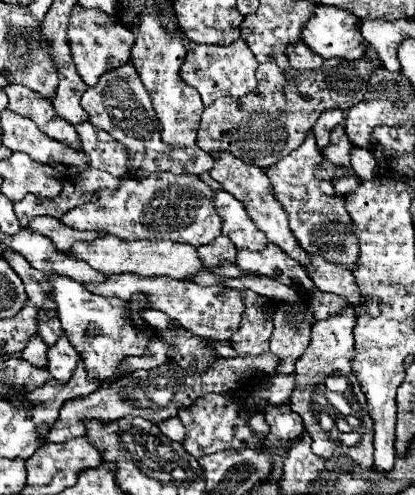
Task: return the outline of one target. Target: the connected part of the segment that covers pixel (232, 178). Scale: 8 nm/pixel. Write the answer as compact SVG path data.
M223 151L223 155L219 155L219 157L215 159L215 165L213 165L213 169L209 171L209 175L211 175L215 181L219 181L221 187L223 187L227 193L231 193L235 199L239 199L239 201L245 205L245 209L247 209L251 221L257 223L257 227L267 235L267 239L271 239L271 243L279 245L289 257L297 259L301 265L305 265L305 263L309 261L307 255L305 255L305 251L299 247L299 243L295 241L295 237L293 237L293 233L291 233L291 229L289 229L287 215L285 215L283 207L281 207L281 205L277 203L277 199L273 197L273 189L271 189L271 183L269 183L269 179L267 179L267 175L265 175L259 167L255 167L255 165L251 165L251 163L243 163L241 159L237 159L237 157L231 155L229 151L227 151L227 153Z

